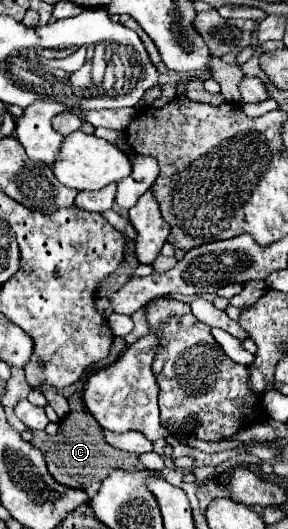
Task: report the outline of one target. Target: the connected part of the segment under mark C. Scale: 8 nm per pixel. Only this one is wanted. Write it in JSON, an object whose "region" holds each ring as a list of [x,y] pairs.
{"region":[[[71,399],[71,411],[63,417],[59,431],[55,435],[47,435],[45,431],[35,431],[31,443],[45,455],[53,479],[59,481],[61,485],[75,489],[87,489],[93,481],[103,481],[109,475],[109,471],[115,467],[127,471],[145,469],[137,453],[127,453],[111,447],[101,433],[101,425],[93,419],[93,415],[85,409],[81,401],[73,401],[73,399]]]}

